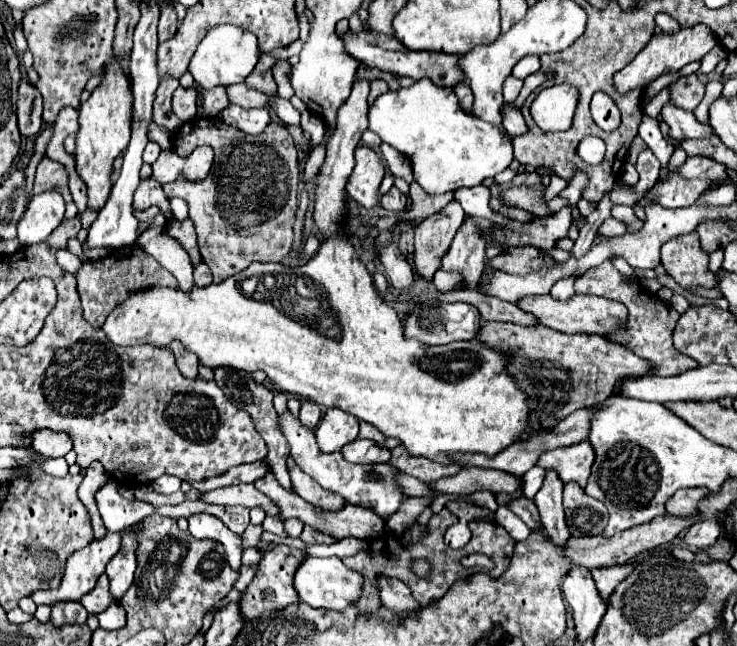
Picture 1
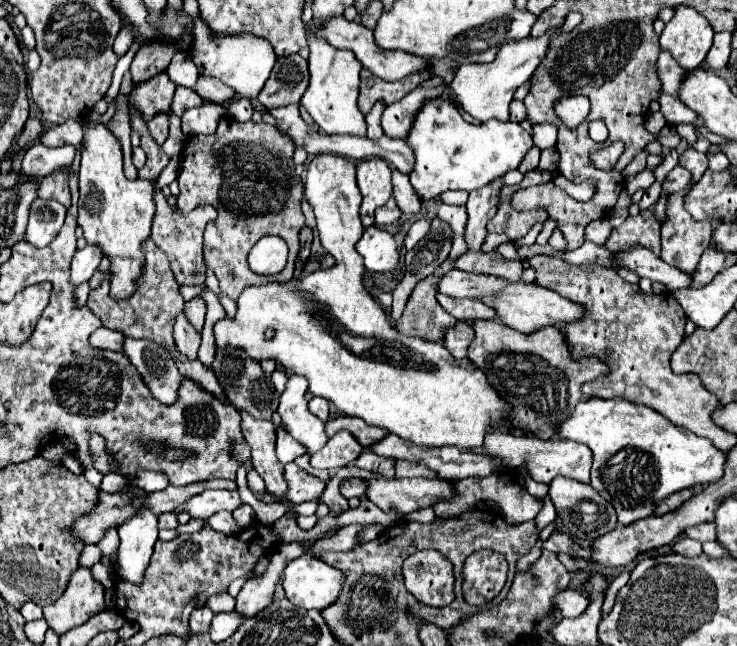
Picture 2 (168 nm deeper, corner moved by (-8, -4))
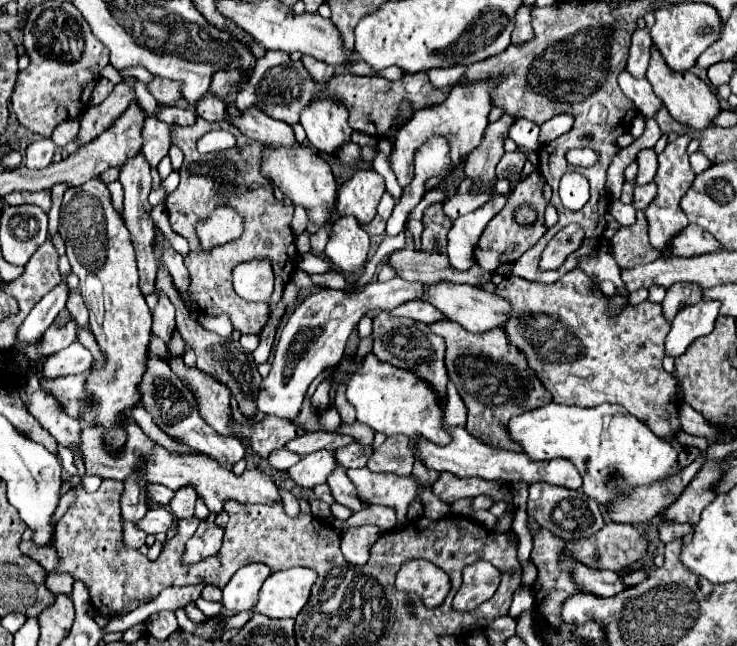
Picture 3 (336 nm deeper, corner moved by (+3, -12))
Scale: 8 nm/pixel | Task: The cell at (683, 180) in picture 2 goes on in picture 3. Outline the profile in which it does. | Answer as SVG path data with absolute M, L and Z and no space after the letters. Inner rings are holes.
M644 184L644 186L636 186L634 188L634 200L632 200L632 206L634 210L644 210L646 204L650 204L652 196L656 194L656 184Z

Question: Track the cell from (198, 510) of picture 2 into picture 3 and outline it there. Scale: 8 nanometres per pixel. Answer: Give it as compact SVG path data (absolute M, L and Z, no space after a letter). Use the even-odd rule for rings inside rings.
M158 506L148 510L148 514L136 522L136 528L140 528L146 534L160 534L160 532L168 532L168 528L172 528L174 522L176 518L172 516L172 512L164 506Z

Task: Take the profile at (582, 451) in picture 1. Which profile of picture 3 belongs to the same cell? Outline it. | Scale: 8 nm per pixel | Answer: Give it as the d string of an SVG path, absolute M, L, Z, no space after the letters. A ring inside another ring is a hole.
M452 426L452 428L446 428L446 430L452 436L452 440L448 444L434 444L430 440L424 440L422 436L416 438L416 452L418 452L416 458L430 470L450 472L456 478L478 476L478 478L484 478L484 480L504 480L504 482L524 480L528 484L544 480L548 484L564 486L564 488L570 488L570 490L578 490L582 486L580 474L576 472L576 468L574 468L574 464L570 460L534 462L534 460L528 460L528 456L524 456L522 452L508 452L508 450L488 448L488 446L480 444L480 440L476 440L466 428Z

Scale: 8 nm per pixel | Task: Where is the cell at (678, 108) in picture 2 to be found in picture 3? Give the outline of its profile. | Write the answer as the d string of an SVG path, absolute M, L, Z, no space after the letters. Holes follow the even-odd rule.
M622 70L618 76L618 84L622 88L622 92L636 104L636 108L640 110L640 114L654 118L654 114L658 112L658 108L662 108L660 100L654 96L650 84L646 78L634 78L630 72Z

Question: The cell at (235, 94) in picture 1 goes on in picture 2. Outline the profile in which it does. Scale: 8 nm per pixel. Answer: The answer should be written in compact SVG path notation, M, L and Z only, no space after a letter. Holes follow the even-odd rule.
M205 76L199 78L199 84L193 88L199 96L203 96L209 102L217 104L229 104L231 100L237 98L233 88L227 88L225 84L219 84L219 80L207 80Z

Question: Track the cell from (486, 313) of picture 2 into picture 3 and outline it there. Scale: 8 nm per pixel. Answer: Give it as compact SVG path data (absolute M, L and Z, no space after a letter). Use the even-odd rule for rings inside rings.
M410 300L400 304L398 308L390 310L390 316L396 318L412 318L416 322L424 322L424 324L432 324L432 320L444 320L444 316L440 316L440 312L436 312L436 308L432 308L430 304L424 304L422 300Z

